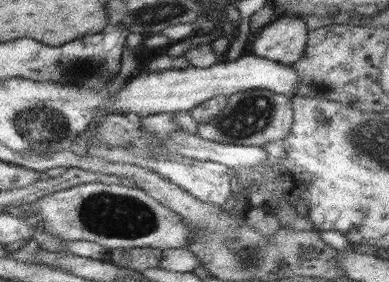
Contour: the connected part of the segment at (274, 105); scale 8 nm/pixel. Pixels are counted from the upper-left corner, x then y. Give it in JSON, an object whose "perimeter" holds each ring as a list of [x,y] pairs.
{"perimeter":[[[249,89],[228,96],[225,107],[217,119],[197,124],[197,135],[217,143],[263,146],[265,143],[282,142],[291,130],[294,113],[290,96],[269,89]]]}

